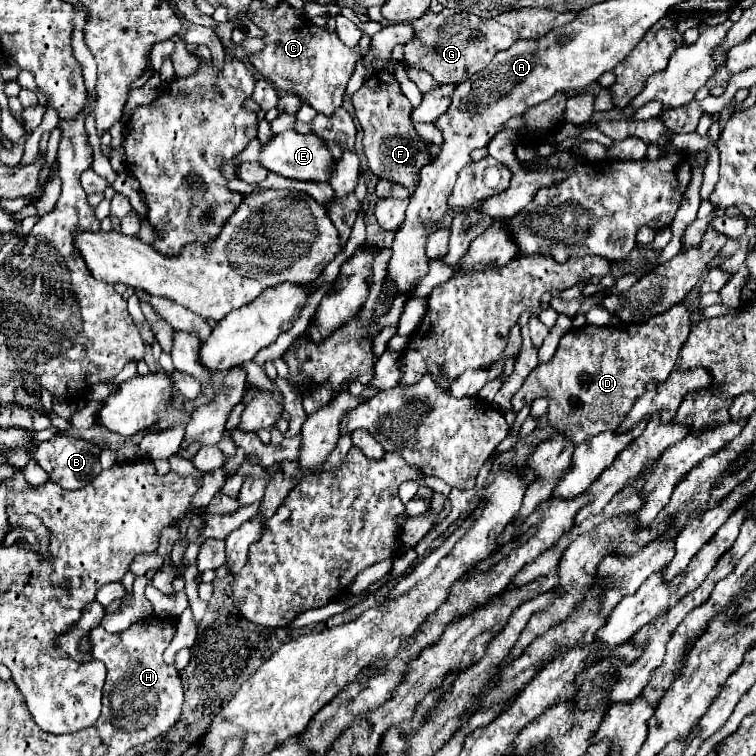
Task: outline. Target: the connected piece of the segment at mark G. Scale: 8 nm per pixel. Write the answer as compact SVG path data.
M445 8L439 14L427 12L411 22L415 28L415 38L405 44L405 62L411 68L429 72L437 82L451 82L451 78L445 80L445 76L455 76L455 82L463 82L483 70L499 50L507 50L517 40L537 40L553 28L573 22L575 16L577 14L573 12L545 8L511 10L495 18L479 18L451 8Z

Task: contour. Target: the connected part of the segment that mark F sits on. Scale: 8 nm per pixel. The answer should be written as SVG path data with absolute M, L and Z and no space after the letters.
M379 72L377 76L365 80L365 84L351 96L351 100L355 116L363 128L363 150L369 162L369 170L379 180L405 186L409 194L413 194L413 190L417 188L421 166L433 162L433 156L427 150L429 142L425 140L423 150L423 140L417 136L413 124L409 122L411 102L407 100L407 96L403 96L395 76L389 72Z

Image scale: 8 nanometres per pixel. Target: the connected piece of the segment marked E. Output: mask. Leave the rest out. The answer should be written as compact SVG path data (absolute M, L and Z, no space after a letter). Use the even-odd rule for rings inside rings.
M287 130L283 134L275 134L269 142L261 144L257 164L283 178L293 178L303 182L325 182L333 170L333 156L329 154L321 138L317 138L315 134L297 134L295 130Z

